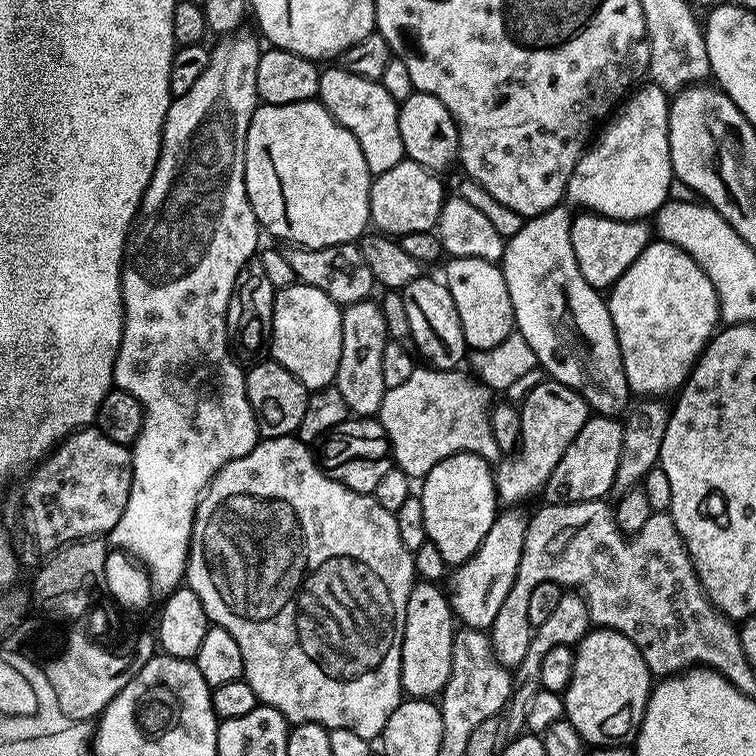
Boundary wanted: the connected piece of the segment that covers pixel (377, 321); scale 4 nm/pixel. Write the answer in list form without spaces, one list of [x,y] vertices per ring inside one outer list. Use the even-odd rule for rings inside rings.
[[[369,298],[357,304],[347,305],[342,311],[342,358],[338,362],[338,374],[334,387],[342,394],[349,413],[356,418],[372,418],[382,406],[384,383],[382,382],[382,350],[390,342],[386,318],[379,303]]]

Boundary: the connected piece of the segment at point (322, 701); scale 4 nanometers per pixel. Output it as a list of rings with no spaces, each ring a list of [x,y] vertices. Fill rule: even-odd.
[[[295,435],[279,436],[269,440],[261,439],[250,450],[250,454],[242,454],[242,458],[234,458],[226,466],[222,466],[216,472],[216,476],[209,482],[204,494],[200,498],[200,504],[196,507],[196,517],[192,522],[192,541],[188,547],[188,570],[186,573],[186,584],[189,584],[191,595],[196,596],[202,602],[202,610],[206,610],[209,621],[215,627],[222,630],[230,630],[234,642],[238,642],[238,650],[242,650],[242,662],[244,663],[244,679],[254,690],[257,701],[261,705],[273,708],[281,712],[286,719],[293,725],[297,724],[321,724],[326,729],[345,728],[354,730],[358,738],[366,738],[372,742],[383,737],[384,727],[394,714],[394,710],[399,706],[402,699],[402,689],[400,683],[400,659],[402,658],[402,642],[404,641],[404,623],[406,622],[406,602],[410,598],[410,590],[414,581],[417,579],[416,568],[412,564],[412,553],[402,546],[402,538],[398,534],[398,522],[390,510],[383,508],[377,501],[375,495],[367,492],[355,492],[338,482],[334,478],[324,475],[319,464],[316,463],[316,457],[313,449],[305,441],[297,438]],[[278,556],[280,562],[292,560],[292,568],[288,566],[286,570],[292,570],[292,588],[296,584],[296,578],[300,572],[306,572],[306,562],[308,562],[308,572],[312,570],[322,570],[324,574],[314,574],[314,586],[316,588],[316,578],[324,578],[322,586],[326,594],[326,602],[330,600],[330,608],[318,608],[320,616],[316,620],[322,620],[322,626],[312,632],[310,636],[310,646],[302,646],[304,650],[314,652],[314,664],[270,664],[270,652],[262,650],[258,646],[252,646],[252,622],[260,622],[260,606],[266,606],[268,592],[266,590],[276,590],[278,592]],[[332,610],[332,622],[326,622],[326,612]]]

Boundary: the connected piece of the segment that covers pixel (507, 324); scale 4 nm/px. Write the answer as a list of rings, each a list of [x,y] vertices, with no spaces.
[[[451,257],[447,261],[442,279],[454,297],[454,306],[458,306],[458,322],[462,322],[462,334],[465,345],[472,350],[490,350],[490,346],[498,346],[502,338],[506,338],[515,329],[514,306],[510,302],[510,290],[506,290],[506,278],[503,267],[499,263],[482,258]]]

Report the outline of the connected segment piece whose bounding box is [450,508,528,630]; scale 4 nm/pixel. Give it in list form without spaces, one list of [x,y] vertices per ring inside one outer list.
[[[518,508],[501,511],[490,526],[486,538],[480,543],[480,549],[451,573],[452,615],[465,628],[490,629],[502,602],[510,593],[518,574],[518,566],[522,562],[522,548],[528,521],[527,515],[524,516],[521,512],[523,511]]]

